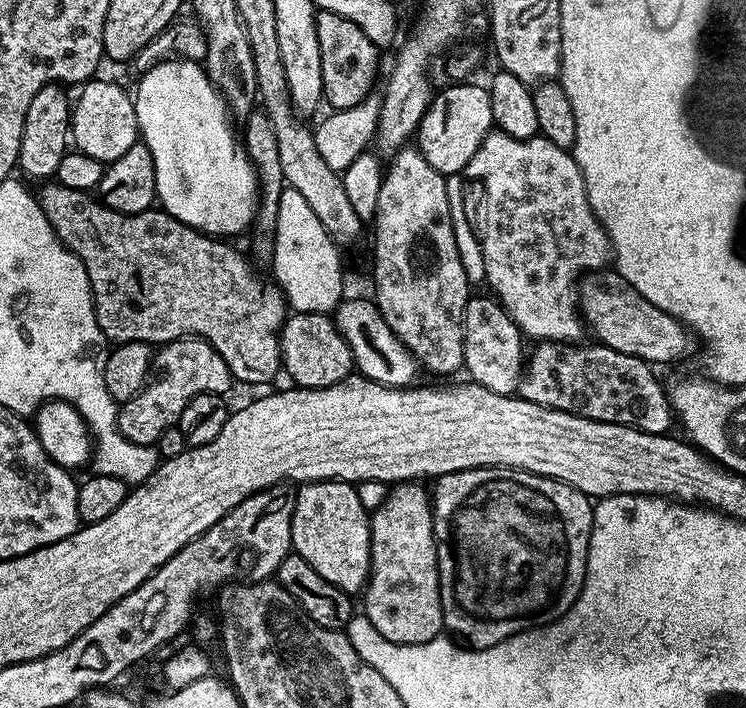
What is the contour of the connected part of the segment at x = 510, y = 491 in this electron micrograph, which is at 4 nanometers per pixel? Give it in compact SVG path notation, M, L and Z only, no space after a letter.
M471 468L461 472L445 472L435 484L436 489L431 489L430 499L432 533L436 535L436 568L440 572L440 601L444 627L449 633L453 632L453 637L461 636L456 638L475 649L489 648L519 632L526 632L541 624L552 624L570 611L584 588L584 575L588 572L588 543L592 537L594 507L589 497L560 480L551 480L549 476L539 476L533 472L521 472L518 468Z

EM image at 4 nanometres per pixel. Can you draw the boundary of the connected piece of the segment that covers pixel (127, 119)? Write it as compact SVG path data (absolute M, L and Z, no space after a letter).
M93 78L79 89L80 97L75 97L71 105L72 126L70 140L75 151L90 154L90 158L98 158L105 166L113 164L130 146L138 142L140 127L136 117L135 99L120 84L112 80Z

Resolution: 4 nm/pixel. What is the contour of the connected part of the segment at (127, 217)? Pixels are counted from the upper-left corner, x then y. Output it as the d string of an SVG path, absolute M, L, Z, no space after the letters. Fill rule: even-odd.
M48 182L38 192L40 207L44 209L46 218L54 230L58 239L79 258L84 261L88 271L88 285L92 287L92 301L96 307L96 321L102 330L105 341L113 345L125 344L126 342L146 342L153 346L163 346L172 340L183 340L185 338L199 338L205 340L218 354L222 354L222 362L230 370L233 381L244 384L268 384L276 375L281 375L282 365L280 362L280 329L284 327L286 319L286 301L283 292L275 283L263 280L258 273L252 272L248 260L236 248L231 248L231 243L220 238L205 236L197 228L186 226L178 222L169 212L163 210L149 210L138 214L121 214L100 203L95 195L82 190L70 190L70 186L62 186L58 182Z

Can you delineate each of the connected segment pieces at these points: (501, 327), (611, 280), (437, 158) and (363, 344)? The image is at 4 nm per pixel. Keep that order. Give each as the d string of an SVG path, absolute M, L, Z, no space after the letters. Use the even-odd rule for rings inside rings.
M488 294L485 296L469 295L464 307L462 330L464 331L463 371L472 375L469 376L471 383L479 384L480 387L490 390L494 394L513 395L520 387L520 374L526 360L526 347L524 348L523 342L525 343L525 341L522 339L519 326L508 317L508 312L502 307L499 300Z
M597 270L587 273L578 285L578 303L580 315L595 339L605 344L610 350L618 350L622 354L630 354L634 358L647 360L653 366L672 364L695 350L697 341L693 333L680 320L675 320L666 310L658 310L654 302L642 298L626 278L622 278L615 270Z
M452 82L433 95L414 135L420 153L445 178L463 173L467 169L474 150L482 144L489 132L493 131L490 94L483 83Z
M345 298L336 307L334 319L337 330L350 346L352 363L359 375L383 384L386 388L406 388L417 383L416 375L422 372L420 365L407 346L394 334L394 330L386 326L386 318L382 318L375 302L371 299Z

